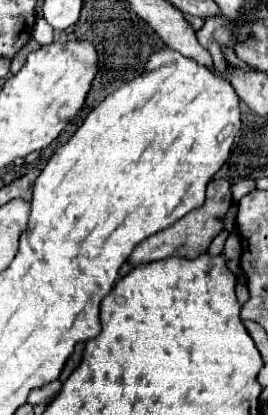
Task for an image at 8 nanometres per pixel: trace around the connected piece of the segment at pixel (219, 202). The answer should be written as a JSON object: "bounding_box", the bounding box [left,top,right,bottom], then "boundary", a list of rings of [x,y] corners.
{"bounding_box":[129,179,233,265],"boundary":[[[213,179],[213,181],[209,181],[205,203],[199,209],[187,213],[183,219],[179,219],[171,227],[151,235],[145,241],[141,241],[141,245],[137,245],[137,249],[131,253],[129,263],[131,265],[143,265],[143,263],[151,263],[151,261],[157,261],[157,259],[167,259],[171,255],[193,259],[199,253],[205,253],[209,249],[211,239],[225,225],[225,217],[227,217],[227,211],[231,207],[231,201],[233,201],[233,197],[231,197],[231,183],[227,179]]]}

